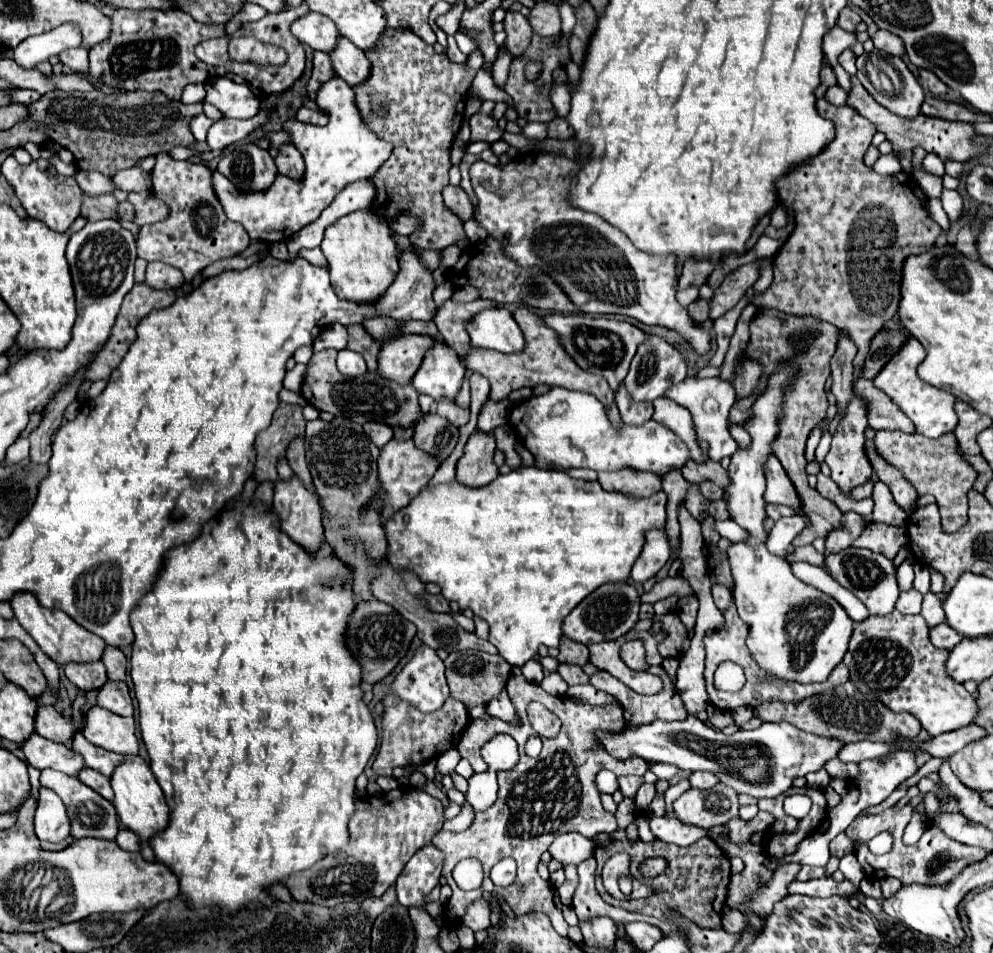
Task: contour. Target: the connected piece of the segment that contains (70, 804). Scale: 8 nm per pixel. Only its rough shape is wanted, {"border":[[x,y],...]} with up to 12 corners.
{"border":[[42,770],[68,808],[74,838],[114,840],[112,802],[78,778]]}

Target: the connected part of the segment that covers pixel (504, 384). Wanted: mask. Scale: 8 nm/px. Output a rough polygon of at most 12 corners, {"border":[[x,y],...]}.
{"border":[[518,308],[526,348],[520,354],[468,348],[466,370],[490,382],[490,400],[522,386],[614,392],[564,352],[556,332]]}

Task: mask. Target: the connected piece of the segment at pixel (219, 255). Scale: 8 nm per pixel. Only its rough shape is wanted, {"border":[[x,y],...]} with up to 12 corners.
{"border":[[156,154],[166,220],[141,227],[140,258],[190,282],[248,248],[206,164]]}

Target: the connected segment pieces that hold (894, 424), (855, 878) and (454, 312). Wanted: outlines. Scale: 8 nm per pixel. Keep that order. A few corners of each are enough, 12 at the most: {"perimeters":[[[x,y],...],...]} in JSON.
{"perimeters":[[[872,380],[854,392],[868,404],[870,428],[914,432],[912,422]],[[854,853],[840,859],[839,870],[859,888],[865,874]],[[446,300],[434,316],[442,340],[466,352],[466,324],[496,302]]]}

